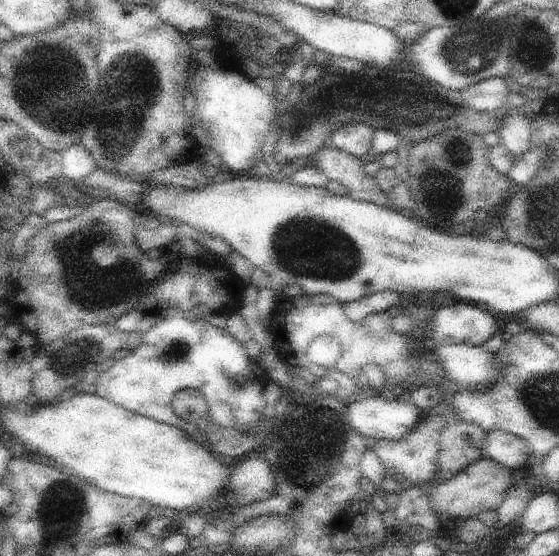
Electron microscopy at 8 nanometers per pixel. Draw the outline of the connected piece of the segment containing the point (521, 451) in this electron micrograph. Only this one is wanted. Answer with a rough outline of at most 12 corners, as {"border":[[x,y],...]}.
{"border":[[486,433],[490,458],[513,471],[528,466],[525,439]]}

